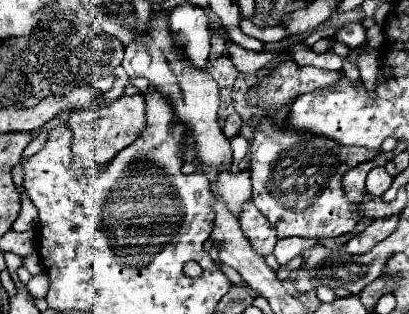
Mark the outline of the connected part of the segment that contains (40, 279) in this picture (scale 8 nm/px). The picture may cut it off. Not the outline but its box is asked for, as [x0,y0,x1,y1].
[27,271,49,297]

